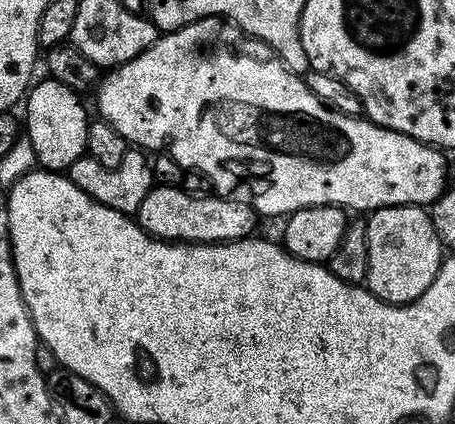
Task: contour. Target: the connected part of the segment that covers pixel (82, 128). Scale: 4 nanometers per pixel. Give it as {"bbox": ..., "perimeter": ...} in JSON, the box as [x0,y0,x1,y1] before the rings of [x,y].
{"bbox":[24,76,91,172],"perimeter":[[[46,76],[43,79],[43,82],[35,81],[31,85],[24,99],[24,134],[32,142],[37,165],[41,169],[66,172],[72,164],[76,164],[76,160],[86,154],[91,119],[86,118],[86,110],[82,107],[83,99],[75,90],[64,88],[64,84],[60,84],[55,78]]]}

